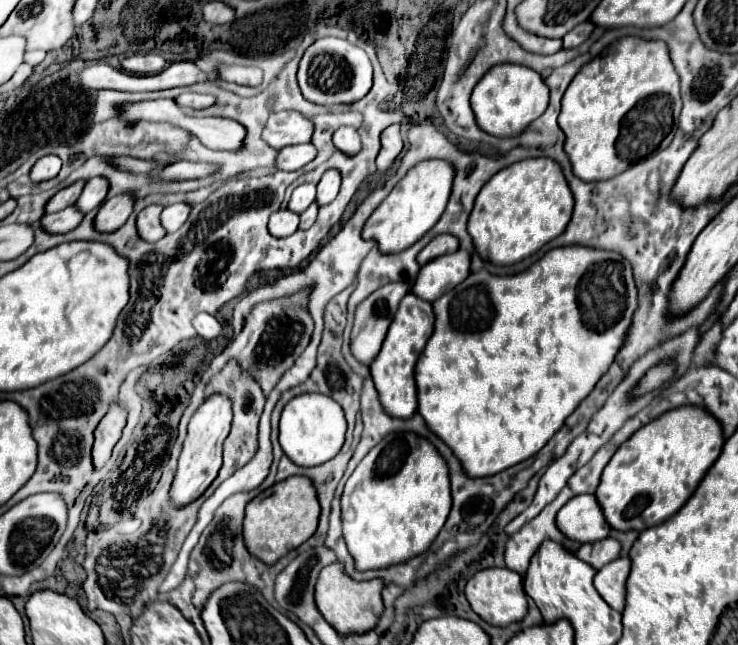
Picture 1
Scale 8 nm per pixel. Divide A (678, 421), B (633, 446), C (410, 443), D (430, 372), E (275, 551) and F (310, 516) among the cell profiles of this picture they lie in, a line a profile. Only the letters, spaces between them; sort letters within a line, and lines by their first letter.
A B
C
D
E F

